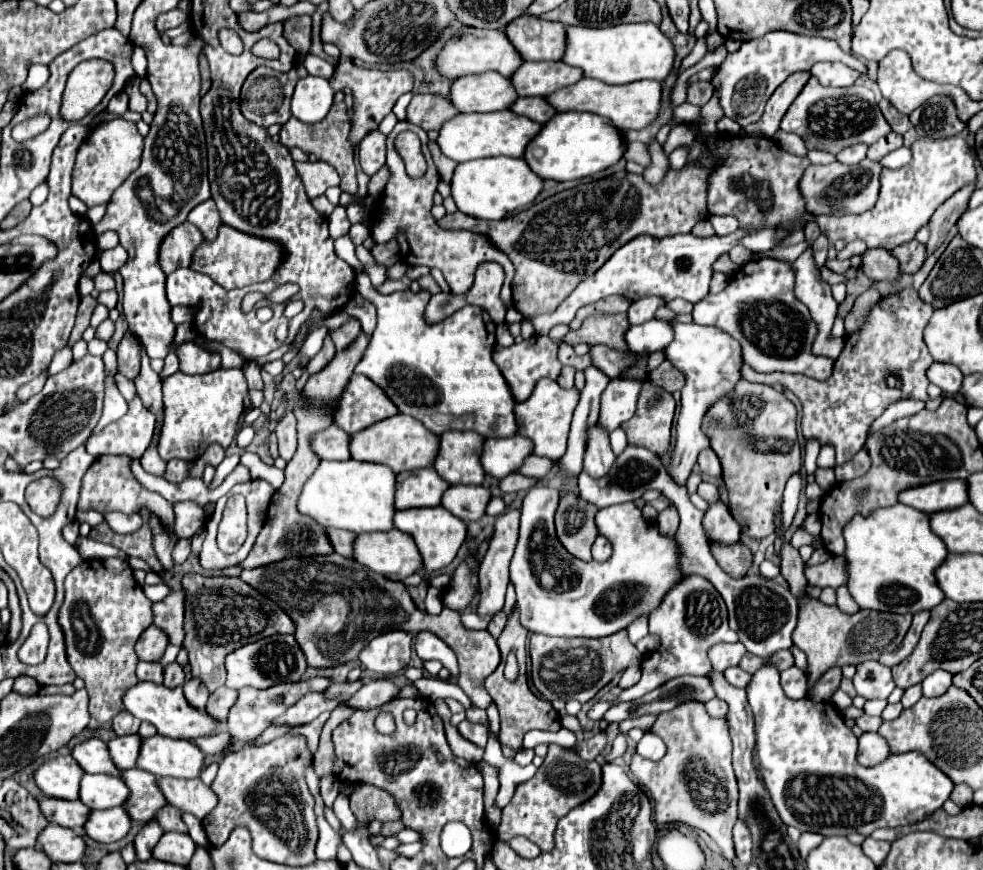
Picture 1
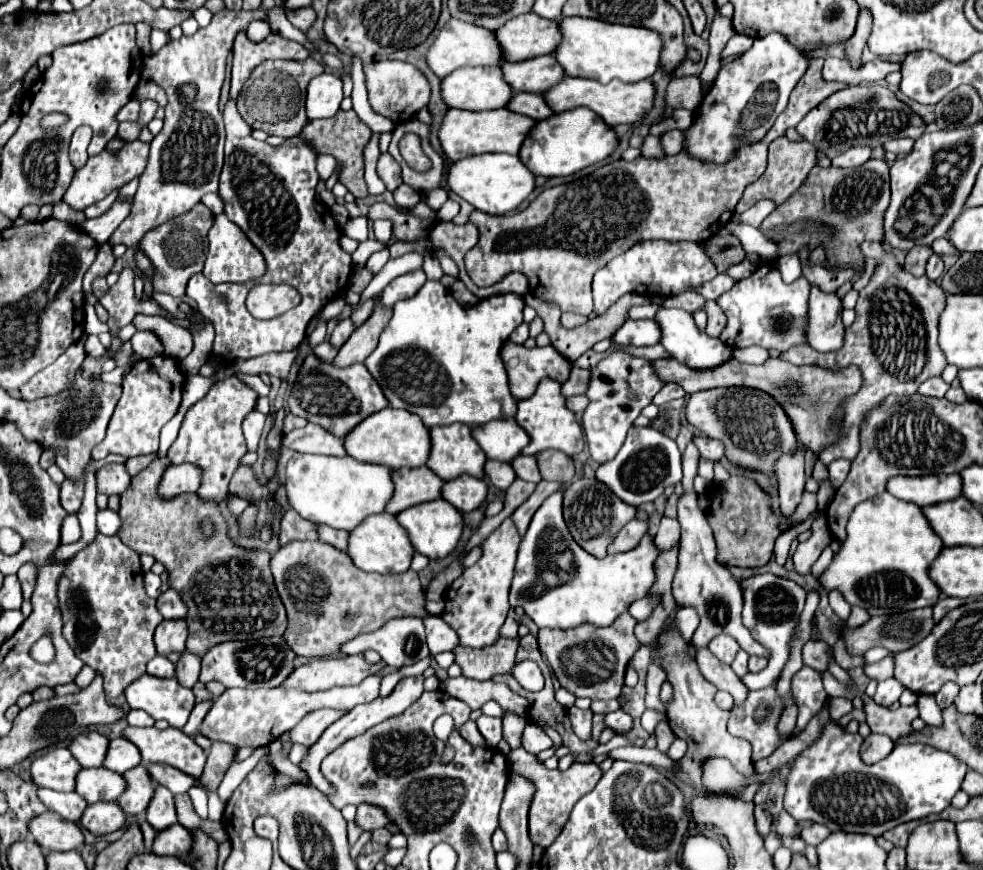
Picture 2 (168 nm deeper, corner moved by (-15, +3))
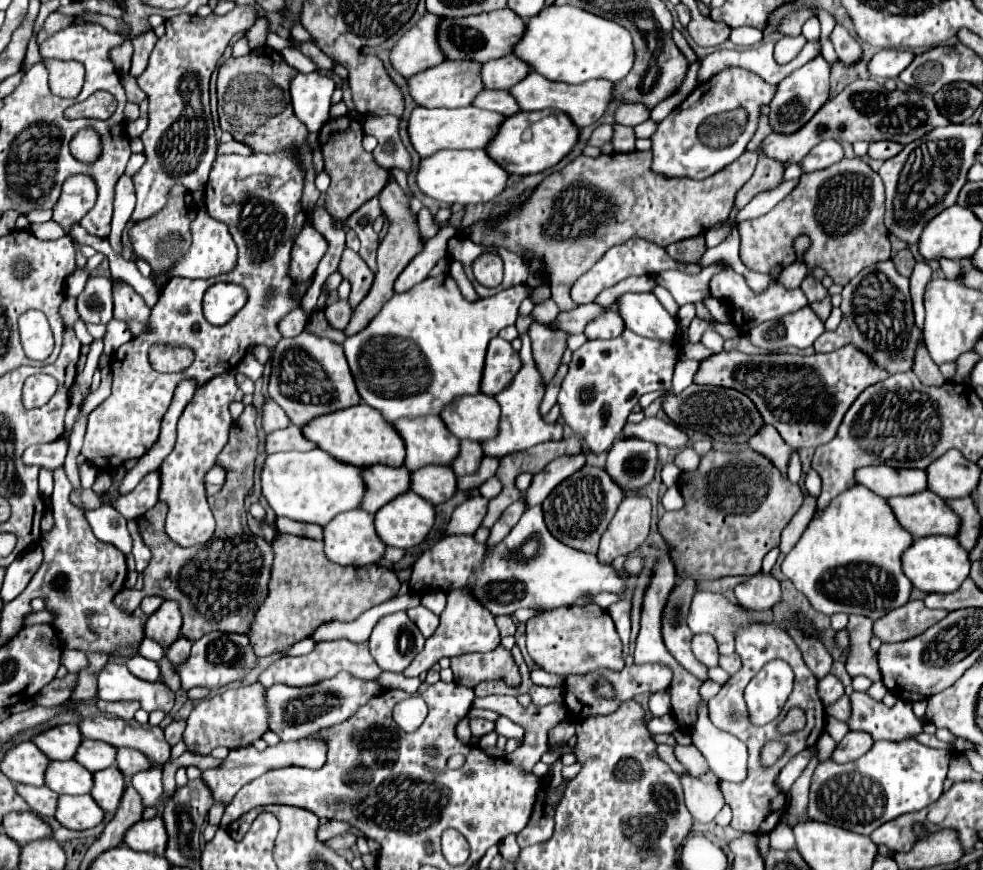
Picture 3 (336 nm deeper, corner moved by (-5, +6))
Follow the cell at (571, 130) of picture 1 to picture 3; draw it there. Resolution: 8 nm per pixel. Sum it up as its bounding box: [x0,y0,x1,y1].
[490,110,580,174]

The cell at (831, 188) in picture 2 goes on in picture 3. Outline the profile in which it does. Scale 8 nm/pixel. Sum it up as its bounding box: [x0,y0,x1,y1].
[738,158,890,286]

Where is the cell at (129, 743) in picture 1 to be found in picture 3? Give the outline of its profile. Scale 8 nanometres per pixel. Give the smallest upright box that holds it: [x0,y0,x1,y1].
[74,740,116,772]

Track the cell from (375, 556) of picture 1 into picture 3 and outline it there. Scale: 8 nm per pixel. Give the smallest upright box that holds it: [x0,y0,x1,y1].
[324,508,386,566]

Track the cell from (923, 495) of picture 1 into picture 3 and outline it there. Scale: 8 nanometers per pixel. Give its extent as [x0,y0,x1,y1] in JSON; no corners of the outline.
[858,466,928,498]

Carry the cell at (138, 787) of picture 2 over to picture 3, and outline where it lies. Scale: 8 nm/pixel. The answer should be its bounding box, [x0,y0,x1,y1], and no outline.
[90,766,126,812]

